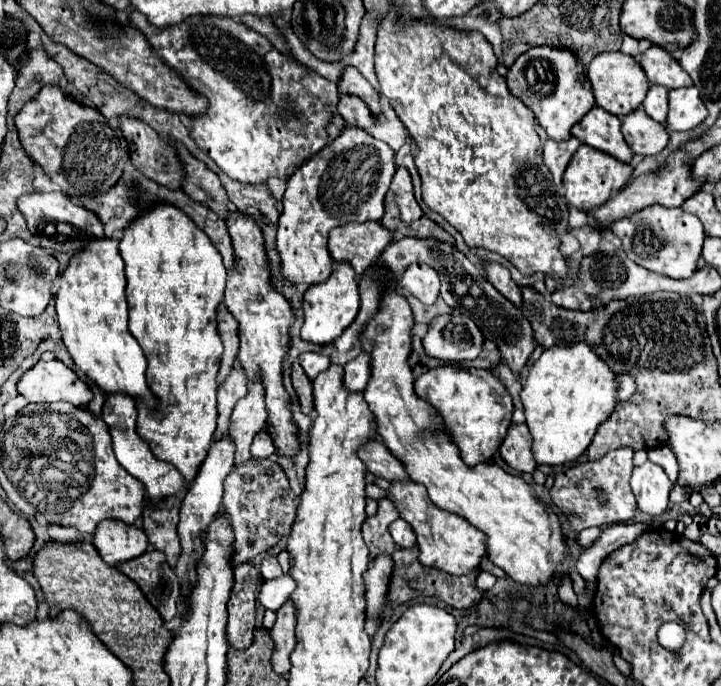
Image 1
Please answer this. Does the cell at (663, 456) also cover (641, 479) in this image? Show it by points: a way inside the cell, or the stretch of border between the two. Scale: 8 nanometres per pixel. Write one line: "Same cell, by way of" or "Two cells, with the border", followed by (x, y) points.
Two cells, with the border (648, 460), (663, 467), (665, 473), (667, 474), (667, 477), (669, 477), (669, 479), (672, 482), (676, 482)

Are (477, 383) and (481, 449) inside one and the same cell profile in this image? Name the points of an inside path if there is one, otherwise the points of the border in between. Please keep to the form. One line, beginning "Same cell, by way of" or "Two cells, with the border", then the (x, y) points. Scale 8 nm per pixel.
Same cell, by way of (484, 393), (485, 439)

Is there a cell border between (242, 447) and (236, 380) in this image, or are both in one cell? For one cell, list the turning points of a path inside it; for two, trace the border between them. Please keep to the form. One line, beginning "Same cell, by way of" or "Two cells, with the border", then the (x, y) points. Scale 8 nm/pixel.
Two cells, with the border (228, 436), (233, 409), (237, 401), (245, 398), (250, 382)

